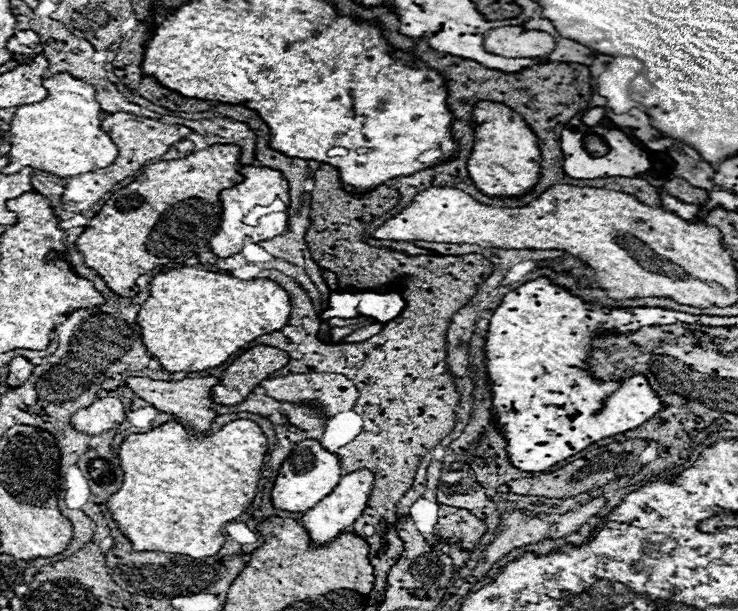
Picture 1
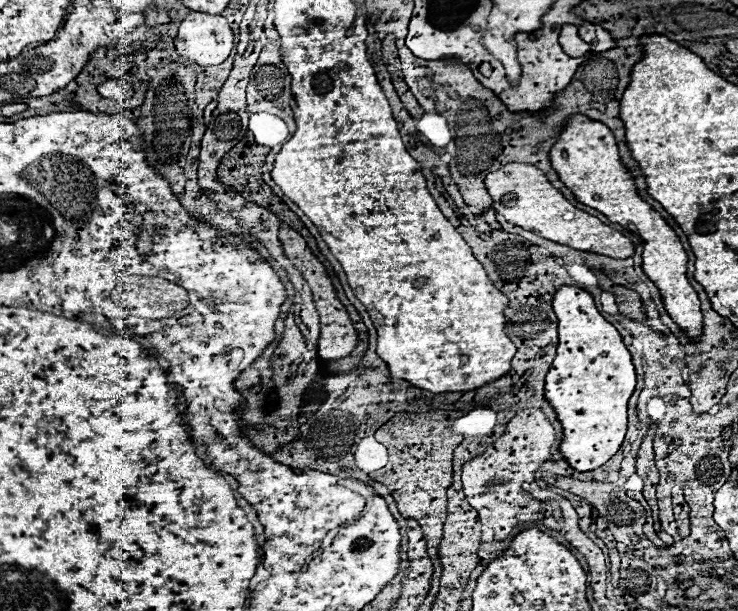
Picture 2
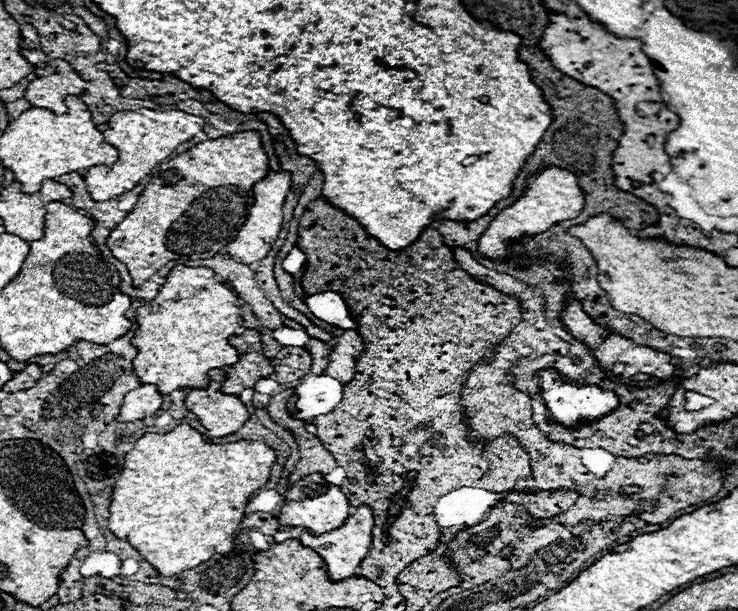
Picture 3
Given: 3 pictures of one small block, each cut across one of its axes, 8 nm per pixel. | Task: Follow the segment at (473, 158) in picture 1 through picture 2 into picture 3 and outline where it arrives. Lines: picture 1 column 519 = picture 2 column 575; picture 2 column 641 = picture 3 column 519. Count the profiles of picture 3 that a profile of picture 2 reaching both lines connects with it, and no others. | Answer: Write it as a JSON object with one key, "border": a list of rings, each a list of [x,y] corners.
{"border":[[[544,166],[534,176],[528,178],[524,196],[520,196],[512,206],[504,208],[496,218],[490,222],[488,230],[482,234],[478,242],[478,250],[488,258],[504,258],[508,254],[506,244],[510,240],[522,238],[522,236],[534,236],[538,232],[548,230],[550,226],[576,218],[584,206],[584,192],[578,186],[576,174],[556,168],[556,166]]]}

